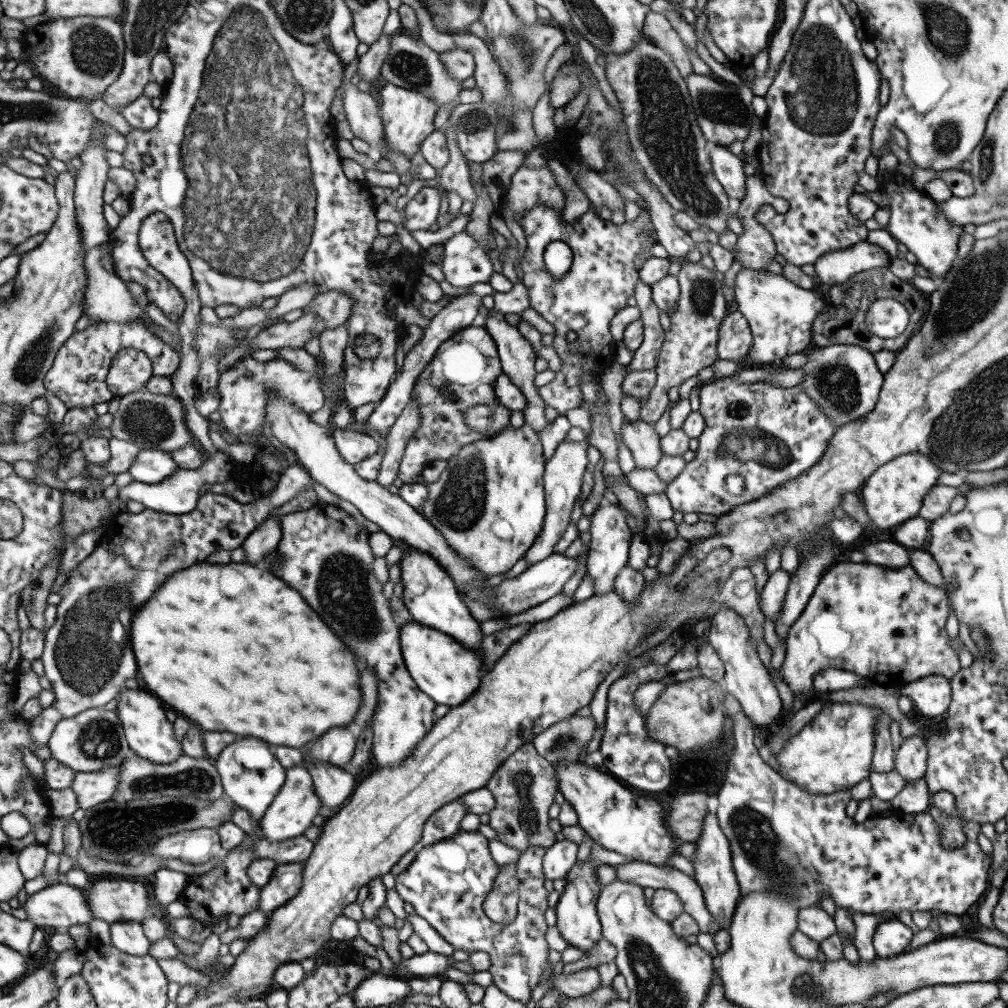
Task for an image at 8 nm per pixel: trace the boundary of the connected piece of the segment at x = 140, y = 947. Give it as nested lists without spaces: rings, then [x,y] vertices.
[[[115,921],[109,925],[109,938],[119,952],[129,956],[147,955],[149,942],[139,922]]]

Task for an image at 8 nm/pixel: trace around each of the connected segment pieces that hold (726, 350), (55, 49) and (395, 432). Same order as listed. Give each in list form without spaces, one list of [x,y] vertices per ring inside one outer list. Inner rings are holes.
[[[739,311],[726,313],[717,328],[716,354],[719,360],[738,361],[750,350],[752,336]]]
[[[77,16],[77,18],[57,18],[57,20],[49,20],[40,23],[39,25],[29,27],[23,34],[23,43],[21,43],[22,51],[27,54],[27,61],[30,63],[33,74],[41,80],[51,84],[59,94],[69,99],[81,99],[87,104],[91,103],[93,99],[102,97],[102,92],[105,91],[119,76],[122,62],[124,59],[124,40],[122,37],[121,21],[113,17],[93,17],[91,16]]]
[[[410,397],[386,435],[386,447],[375,478],[375,482],[382,487],[387,488],[397,476],[397,468],[403,456],[405,444],[413,436],[417,426],[419,426],[417,399]]]

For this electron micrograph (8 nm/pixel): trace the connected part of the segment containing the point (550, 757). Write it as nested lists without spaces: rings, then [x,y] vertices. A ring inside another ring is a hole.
[[[573,714],[539,732],[531,744],[537,754],[553,767],[563,760],[577,760],[582,747],[586,747],[592,738],[594,728],[592,717],[581,718]]]

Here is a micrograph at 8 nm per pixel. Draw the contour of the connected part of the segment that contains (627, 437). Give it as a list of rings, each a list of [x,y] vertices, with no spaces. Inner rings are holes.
[[[625,420],[618,430],[620,442],[629,449],[636,468],[651,470],[659,462],[661,451],[658,445],[660,437],[653,423]]]

